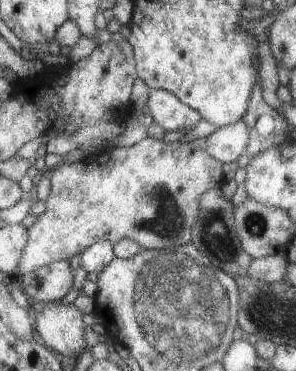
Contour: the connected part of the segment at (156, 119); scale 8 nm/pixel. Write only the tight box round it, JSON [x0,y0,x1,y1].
[146,90,202,132]

